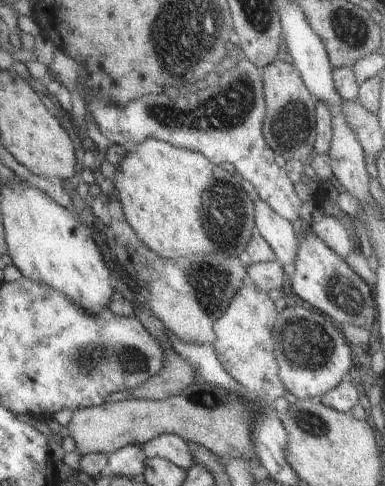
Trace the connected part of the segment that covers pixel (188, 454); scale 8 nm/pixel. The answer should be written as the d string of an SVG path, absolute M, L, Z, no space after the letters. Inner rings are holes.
M162 433L144 442L142 453L146 457L158 456L168 459L170 463L185 470L190 469L195 464L189 443L172 433Z

